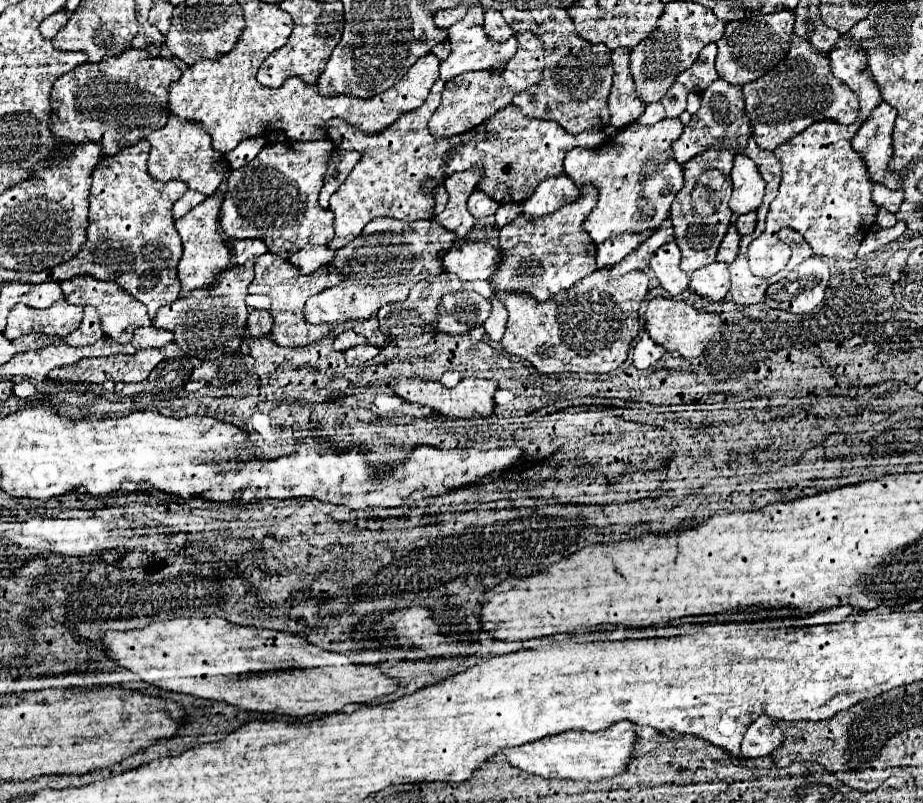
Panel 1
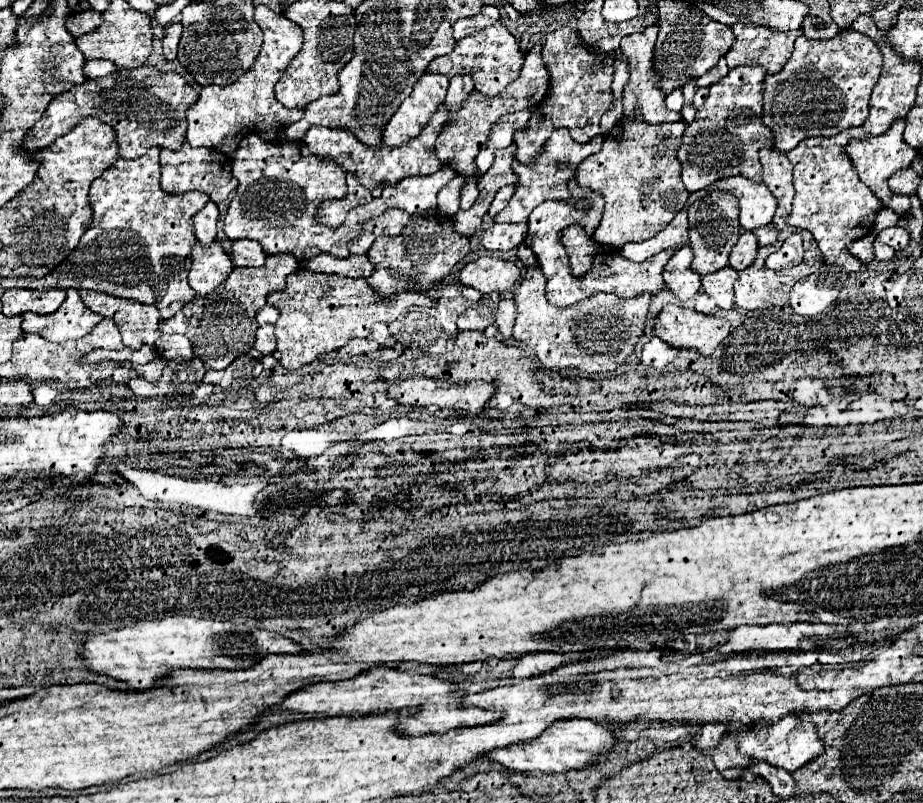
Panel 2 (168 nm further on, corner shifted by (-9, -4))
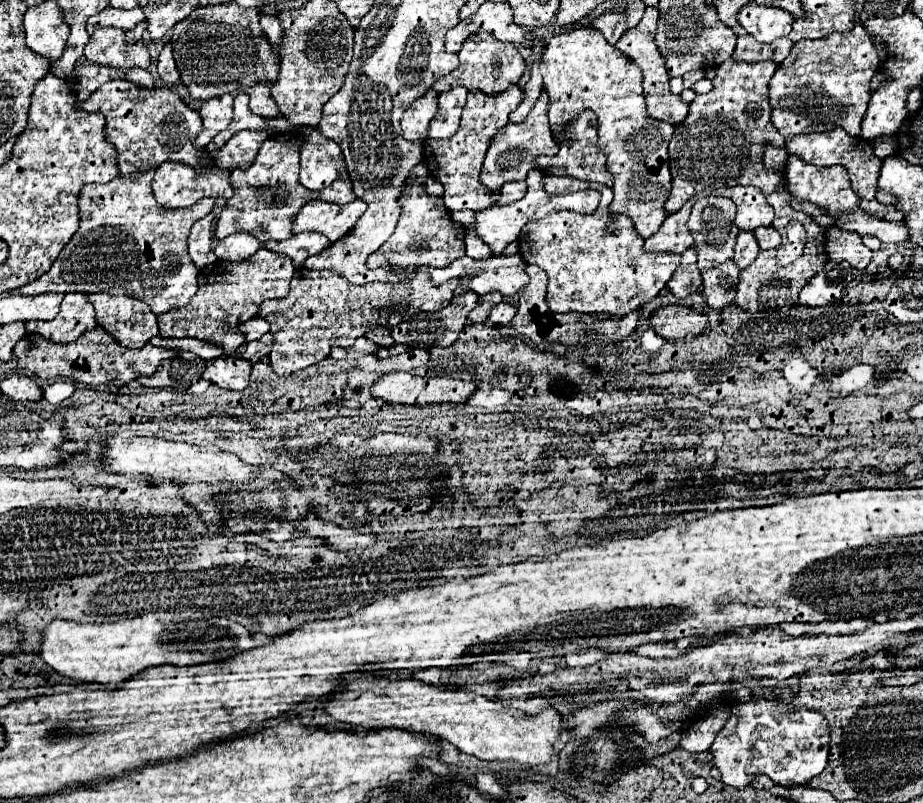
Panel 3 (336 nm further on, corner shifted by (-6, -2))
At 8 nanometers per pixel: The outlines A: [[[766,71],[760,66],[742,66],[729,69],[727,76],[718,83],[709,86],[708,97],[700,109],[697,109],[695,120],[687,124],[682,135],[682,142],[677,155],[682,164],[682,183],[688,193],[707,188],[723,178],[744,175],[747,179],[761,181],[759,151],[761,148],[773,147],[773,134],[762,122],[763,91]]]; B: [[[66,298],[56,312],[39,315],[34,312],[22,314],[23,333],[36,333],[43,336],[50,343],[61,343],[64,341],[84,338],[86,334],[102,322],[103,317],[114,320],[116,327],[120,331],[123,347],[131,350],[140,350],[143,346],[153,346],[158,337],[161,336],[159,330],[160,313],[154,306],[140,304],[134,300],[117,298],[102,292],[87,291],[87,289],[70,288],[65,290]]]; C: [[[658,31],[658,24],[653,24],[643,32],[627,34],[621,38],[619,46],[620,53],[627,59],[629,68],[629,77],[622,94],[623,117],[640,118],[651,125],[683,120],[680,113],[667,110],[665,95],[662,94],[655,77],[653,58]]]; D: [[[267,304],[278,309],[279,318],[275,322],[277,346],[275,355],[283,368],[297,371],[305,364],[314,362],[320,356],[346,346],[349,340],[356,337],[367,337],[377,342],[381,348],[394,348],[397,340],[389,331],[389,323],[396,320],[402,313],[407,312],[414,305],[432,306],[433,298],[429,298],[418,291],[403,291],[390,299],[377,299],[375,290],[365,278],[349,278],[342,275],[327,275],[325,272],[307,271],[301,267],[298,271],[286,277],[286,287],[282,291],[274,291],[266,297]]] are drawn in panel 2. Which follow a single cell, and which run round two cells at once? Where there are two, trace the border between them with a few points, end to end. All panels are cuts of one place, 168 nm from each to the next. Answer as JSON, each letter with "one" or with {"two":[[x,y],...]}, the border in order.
{"A":"one","B":{"two":[[78,289],[77,293],[81,300],[92,311],[95,311],[102,317]]},"C":"one","D":{"two":[[388,325],[384,322],[377,323],[369,331],[367,337]]}}

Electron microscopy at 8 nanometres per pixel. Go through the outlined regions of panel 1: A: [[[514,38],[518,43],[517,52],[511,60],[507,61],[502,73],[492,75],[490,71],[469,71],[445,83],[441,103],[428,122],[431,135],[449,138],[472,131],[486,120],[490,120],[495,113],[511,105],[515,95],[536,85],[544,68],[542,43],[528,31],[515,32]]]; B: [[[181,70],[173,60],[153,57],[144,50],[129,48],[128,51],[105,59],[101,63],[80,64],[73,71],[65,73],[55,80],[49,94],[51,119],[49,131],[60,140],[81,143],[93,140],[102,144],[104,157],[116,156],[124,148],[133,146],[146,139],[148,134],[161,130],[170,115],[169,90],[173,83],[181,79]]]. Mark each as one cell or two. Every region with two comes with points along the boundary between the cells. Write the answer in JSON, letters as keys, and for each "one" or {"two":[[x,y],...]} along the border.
{"A":"one","B":"one"}

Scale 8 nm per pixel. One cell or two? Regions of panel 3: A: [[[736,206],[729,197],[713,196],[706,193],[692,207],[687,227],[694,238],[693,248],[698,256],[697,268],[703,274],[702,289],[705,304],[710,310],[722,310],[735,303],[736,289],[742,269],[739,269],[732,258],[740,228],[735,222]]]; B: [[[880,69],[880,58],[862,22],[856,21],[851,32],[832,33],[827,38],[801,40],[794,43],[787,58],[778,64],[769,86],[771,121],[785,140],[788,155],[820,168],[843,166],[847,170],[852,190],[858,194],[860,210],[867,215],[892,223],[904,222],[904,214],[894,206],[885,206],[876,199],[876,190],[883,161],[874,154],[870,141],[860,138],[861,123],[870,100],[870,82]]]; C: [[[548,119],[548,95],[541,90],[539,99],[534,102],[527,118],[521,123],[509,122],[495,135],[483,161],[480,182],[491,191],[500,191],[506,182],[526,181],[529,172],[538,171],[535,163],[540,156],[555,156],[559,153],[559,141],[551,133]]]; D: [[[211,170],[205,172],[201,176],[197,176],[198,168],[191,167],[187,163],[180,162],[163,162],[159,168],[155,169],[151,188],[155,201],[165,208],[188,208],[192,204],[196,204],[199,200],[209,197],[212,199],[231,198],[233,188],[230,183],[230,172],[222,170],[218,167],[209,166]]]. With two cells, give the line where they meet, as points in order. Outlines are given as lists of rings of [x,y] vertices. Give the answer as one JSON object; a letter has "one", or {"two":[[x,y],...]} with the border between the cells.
{"A":{"two":[[731,259],[714,265],[702,273]]},"B":{"two":[[859,136],[851,135],[842,127],[836,126],[827,131],[796,134],[785,141]]},"C":"one","D":"one"}

